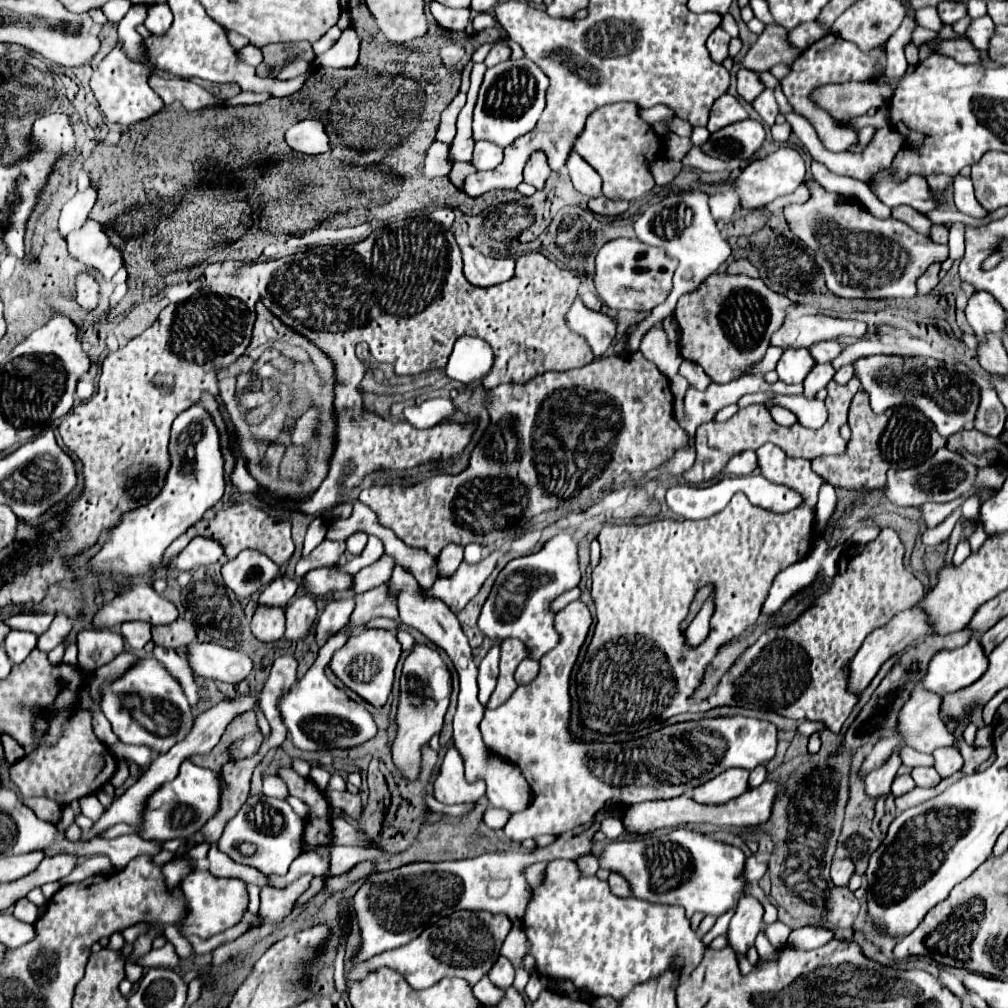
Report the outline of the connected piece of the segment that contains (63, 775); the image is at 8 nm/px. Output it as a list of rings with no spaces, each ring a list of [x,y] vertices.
[[[81,710],[65,726],[65,734],[53,746],[43,744],[33,754],[11,764],[11,780],[21,790],[23,798],[49,798],[59,806],[79,800],[83,796],[95,794],[103,784],[107,784],[115,774],[115,756],[93,732],[91,712]]]

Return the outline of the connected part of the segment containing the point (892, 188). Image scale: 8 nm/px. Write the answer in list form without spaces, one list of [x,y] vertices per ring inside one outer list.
[[[909,176],[909,180],[897,184],[891,180],[883,180],[877,190],[877,198],[889,208],[899,204],[909,204],[919,212],[929,212],[939,208],[941,200],[931,194],[931,188],[923,176]]]

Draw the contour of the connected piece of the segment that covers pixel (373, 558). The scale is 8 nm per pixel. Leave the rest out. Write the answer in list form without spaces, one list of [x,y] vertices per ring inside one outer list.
[[[369,536],[369,542],[367,542],[367,548],[353,558],[353,562],[345,564],[345,566],[339,566],[341,572],[347,572],[347,574],[357,574],[361,568],[377,562],[379,558],[383,556],[383,542],[377,538],[377,536]]]

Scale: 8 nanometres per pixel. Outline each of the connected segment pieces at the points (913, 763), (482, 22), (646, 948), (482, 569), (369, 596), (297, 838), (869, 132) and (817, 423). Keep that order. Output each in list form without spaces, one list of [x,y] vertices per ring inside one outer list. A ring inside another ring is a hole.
[[[903,746],[901,752],[899,752],[899,756],[901,756],[901,762],[903,762],[905,766],[909,766],[909,768],[917,768],[917,766],[933,766],[933,762],[935,762],[929,754],[925,754],[927,758],[923,758],[923,754],[913,752],[911,746]]]
[[[477,14],[475,16],[475,20],[473,20],[473,26],[475,26],[475,30],[483,30],[483,28],[497,28],[499,32],[503,32],[503,26],[491,16],[491,14]]]
[[[561,858],[547,864],[541,884],[533,888],[523,918],[523,930],[529,940],[529,954],[535,958],[539,974],[551,980],[569,980],[587,996],[611,996],[617,1002],[621,1002],[635,986],[659,978],[667,970],[679,978],[689,976],[707,950],[701,936],[691,930],[691,922],[679,906],[653,904],[635,896],[619,898],[609,890],[607,880],[585,876],[575,862]]]
[[[493,552],[473,566],[463,562],[459,570],[449,578],[439,576],[433,588],[429,588],[429,594],[435,598],[441,598],[453,612],[463,610],[467,602],[479,592],[479,588],[489,578],[489,574],[495,570],[497,558],[499,558],[499,552]]]
[[[385,584],[369,590],[367,594],[357,596],[357,606],[355,606],[347,626],[341,632],[347,632],[349,636],[357,636],[363,630],[367,630],[367,624],[373,618],[379,618],[379,616],[393,618],[393,620],[399,618],[395,600],[391,596],[387,596],[387,586]]]
[[[249,796],[247,802],[241,806],[239,814],[227,822],[223,836],[219,840],[219,850],[231,856],[235,862],[243,862],[249,866],[255,866],[263,870],[265,874],[279,874],[285,876],[289,872],[291,862],[303,852],[303,834],[305,834],[305,824],[307,820],[297,816],[293,808],[279,798],[269,798],[269,796]],[[249,842],[255,846],[253,856],[243,856],[237,850],[237,844]]]
[[[865,126],[865,128],[861,128],[861,130],[857,132],[857,144],[851,146],[851,150],[847,150],[847,152],[851,152],[851,154],[863,152],[863,148],[867,148],[867,144],[873,140],[873,134],[875,134],[875,132],[877,132],[877,130],[875,130],[873,126]]]
[[[775,396],[771,404],[781,404],[797,414],[799,424],[805,428],[821,428],[827,422],[827,406],[823,400],[807,400],[803,396]]]

